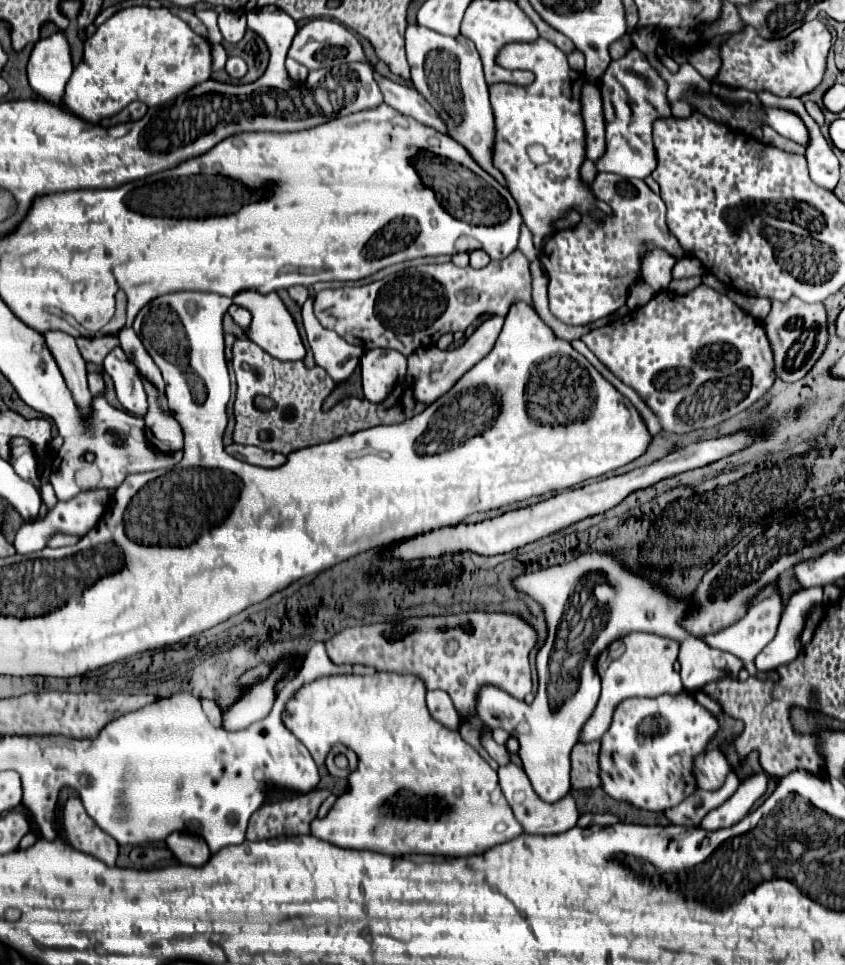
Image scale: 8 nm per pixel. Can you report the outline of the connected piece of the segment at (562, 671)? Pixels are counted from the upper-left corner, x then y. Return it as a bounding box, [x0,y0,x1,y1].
[478,552,742,804]

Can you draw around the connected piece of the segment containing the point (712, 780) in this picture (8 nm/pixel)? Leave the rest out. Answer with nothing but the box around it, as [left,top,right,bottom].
[694,750,730,790]

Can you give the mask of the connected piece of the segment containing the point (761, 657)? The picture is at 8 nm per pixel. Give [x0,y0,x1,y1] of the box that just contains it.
[756,586,824,672]

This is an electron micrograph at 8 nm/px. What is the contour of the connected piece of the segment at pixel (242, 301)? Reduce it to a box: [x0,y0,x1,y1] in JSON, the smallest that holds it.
[234,290,306,360]

